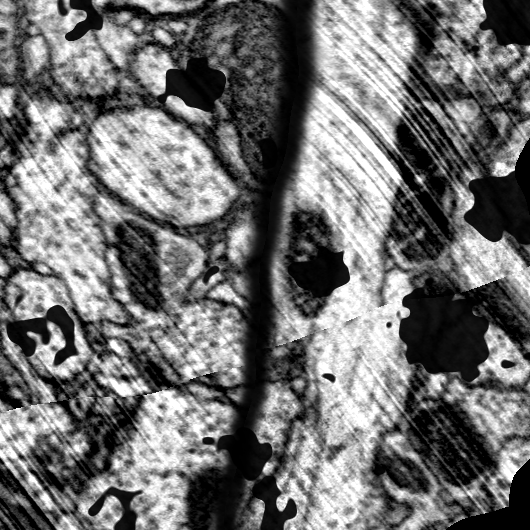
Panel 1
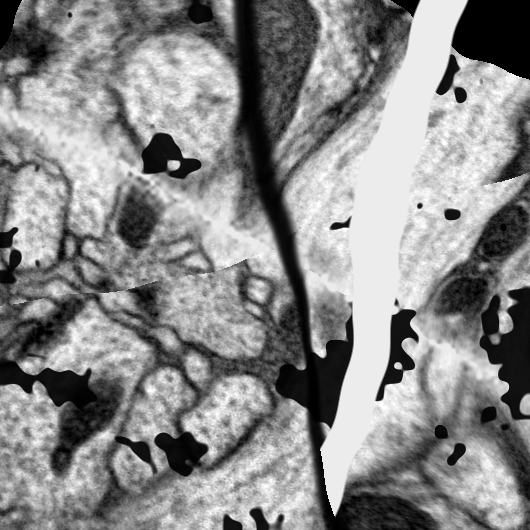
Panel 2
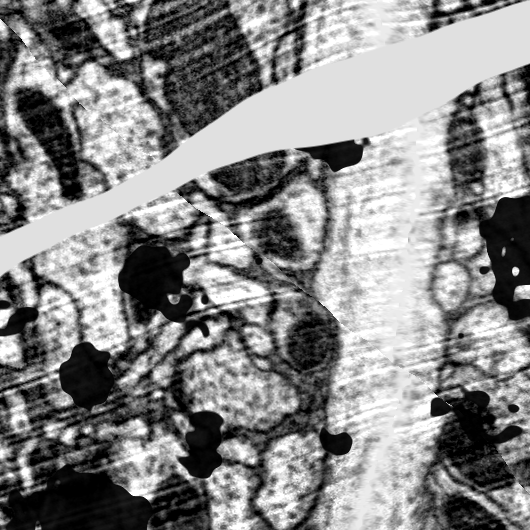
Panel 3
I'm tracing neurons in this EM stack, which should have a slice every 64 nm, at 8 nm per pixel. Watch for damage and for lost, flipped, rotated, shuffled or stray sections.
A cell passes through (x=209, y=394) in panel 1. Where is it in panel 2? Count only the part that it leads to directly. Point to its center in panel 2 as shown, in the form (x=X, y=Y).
(x=123, y=317)

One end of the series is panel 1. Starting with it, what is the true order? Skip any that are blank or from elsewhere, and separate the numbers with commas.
1, 2, 3

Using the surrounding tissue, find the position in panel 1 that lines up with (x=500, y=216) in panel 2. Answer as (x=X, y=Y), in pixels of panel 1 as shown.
(x=405, y=126)

